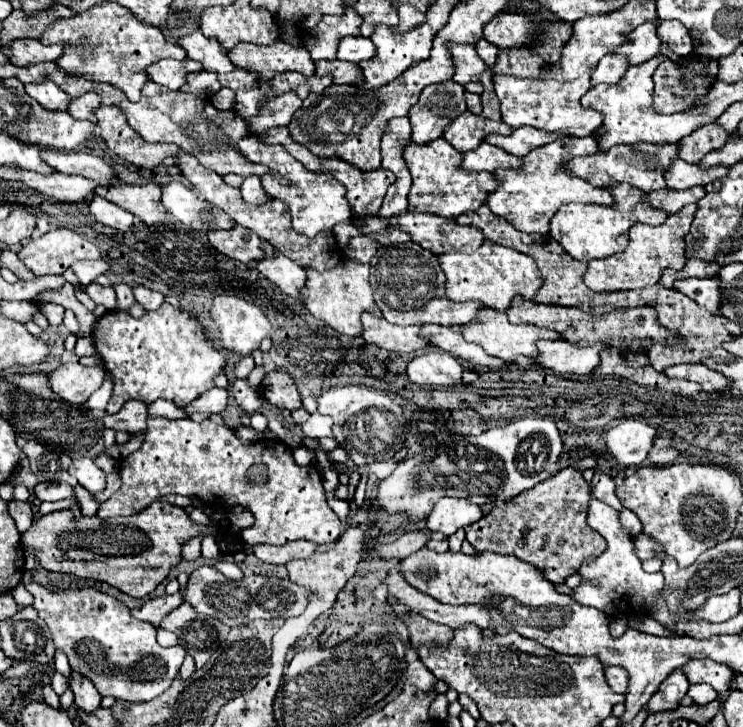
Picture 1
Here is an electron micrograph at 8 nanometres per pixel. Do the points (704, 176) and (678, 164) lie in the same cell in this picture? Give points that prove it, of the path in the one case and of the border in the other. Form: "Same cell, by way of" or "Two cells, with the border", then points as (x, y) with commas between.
Same cell, by way of (691, 173)

